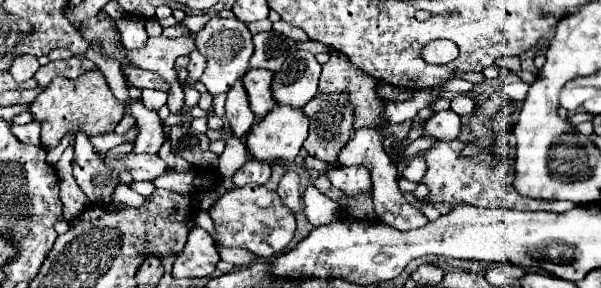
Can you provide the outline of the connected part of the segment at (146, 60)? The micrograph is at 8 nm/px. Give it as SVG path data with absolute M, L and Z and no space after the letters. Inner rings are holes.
M185 33L177 39L163 39L163 37L149 39L143 49L127 51L129 59L133 59L133 63L137 63L137 67L155 71L157 75L161 75L169 83L167 105L169 105L171 113L179 113L185 103L185 93L177 81L175 59L181 55L189 55L195 49L197 49L195 37L191 33ZM171 105L179 105L179 107L171 107Z

